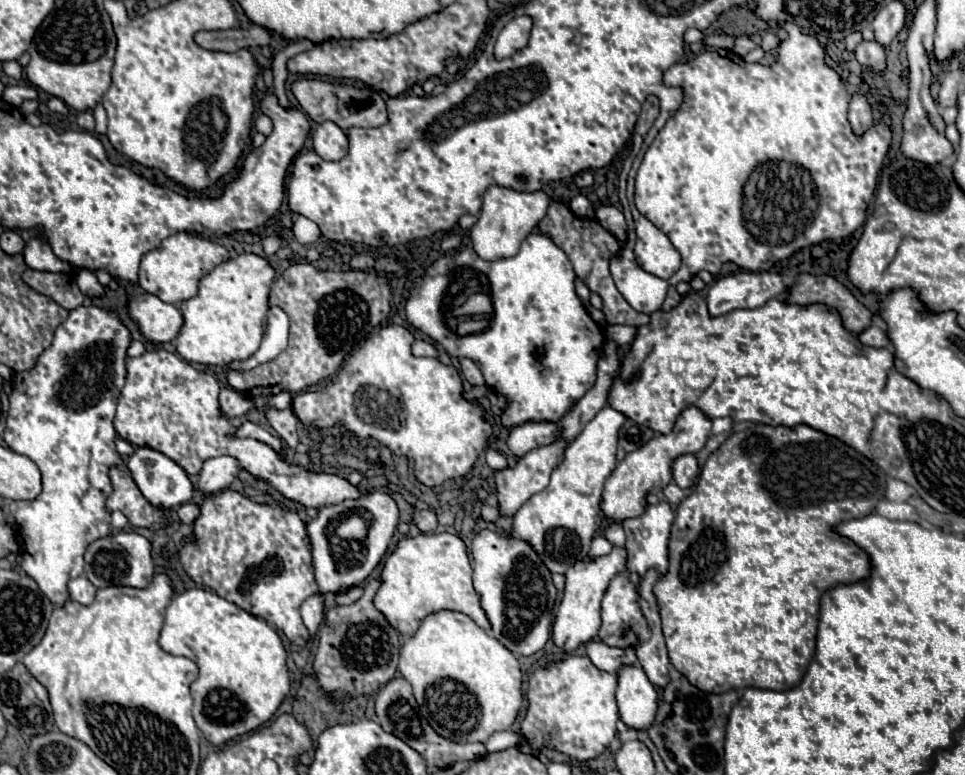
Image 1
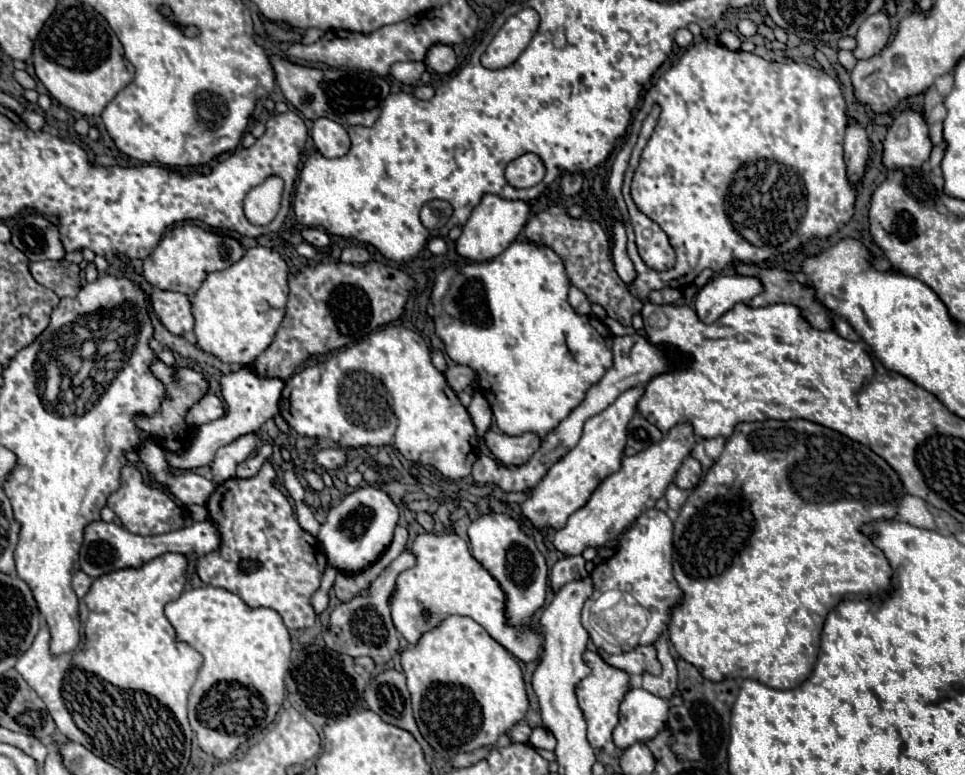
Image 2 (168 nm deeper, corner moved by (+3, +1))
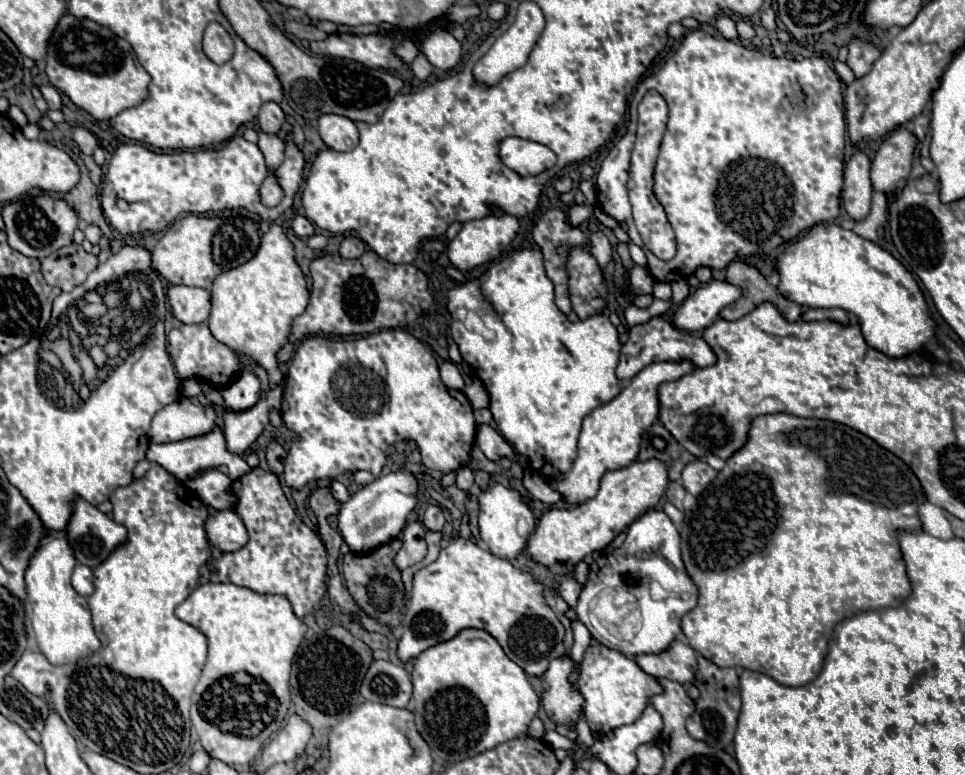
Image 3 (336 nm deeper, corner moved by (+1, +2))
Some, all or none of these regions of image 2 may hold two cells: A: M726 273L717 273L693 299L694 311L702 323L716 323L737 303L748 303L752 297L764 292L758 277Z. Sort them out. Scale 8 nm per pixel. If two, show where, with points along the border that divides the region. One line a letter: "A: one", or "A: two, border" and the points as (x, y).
A: one

